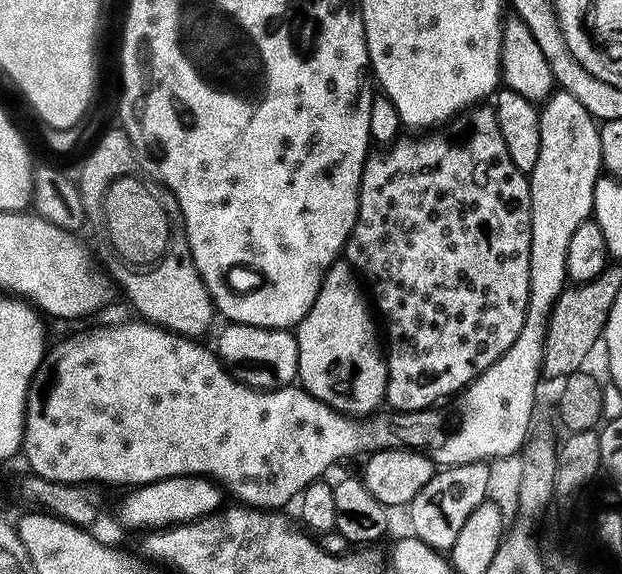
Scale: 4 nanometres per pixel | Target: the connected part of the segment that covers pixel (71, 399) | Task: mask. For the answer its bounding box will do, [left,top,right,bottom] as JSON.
[21,91,602,510]

